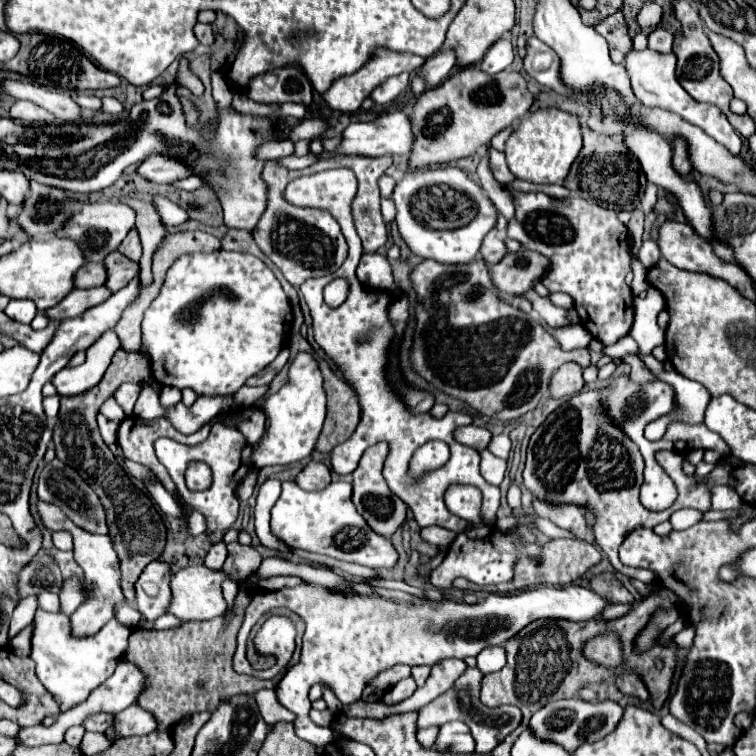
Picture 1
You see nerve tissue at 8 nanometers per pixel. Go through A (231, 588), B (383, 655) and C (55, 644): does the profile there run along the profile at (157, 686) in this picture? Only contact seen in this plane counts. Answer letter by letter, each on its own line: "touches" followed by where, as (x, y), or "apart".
A: touches (232, 607)
B: touches (236, 636)
C: touches (127, 646)

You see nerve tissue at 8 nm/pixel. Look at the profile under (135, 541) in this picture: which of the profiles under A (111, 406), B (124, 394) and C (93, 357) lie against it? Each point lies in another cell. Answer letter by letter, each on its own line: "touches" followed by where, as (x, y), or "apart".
A: touches (103, 403)
B: touches (125, 382)
C: touches (98, 383)

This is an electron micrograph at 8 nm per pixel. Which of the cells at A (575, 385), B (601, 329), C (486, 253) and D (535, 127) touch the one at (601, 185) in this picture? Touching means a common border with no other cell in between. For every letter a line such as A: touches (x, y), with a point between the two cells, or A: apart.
A: apart
B: touches (592, 202)
C: apart
D: touches (577, 156)

